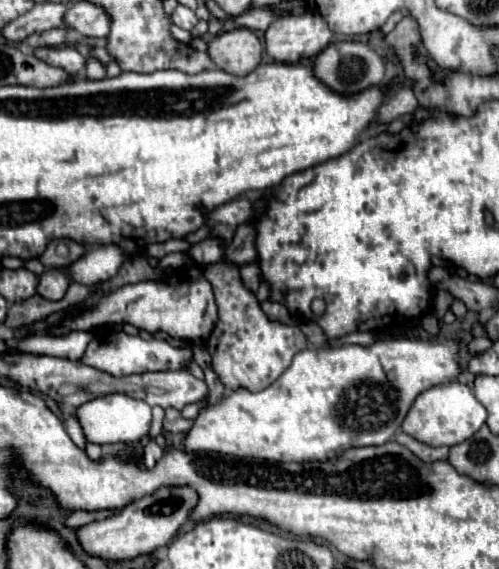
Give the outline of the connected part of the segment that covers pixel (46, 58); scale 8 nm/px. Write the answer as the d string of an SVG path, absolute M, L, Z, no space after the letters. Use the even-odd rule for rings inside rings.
M36 48L34 56L50 66L60 66L68 74L80 74L86 68L86 58L72 48Z

